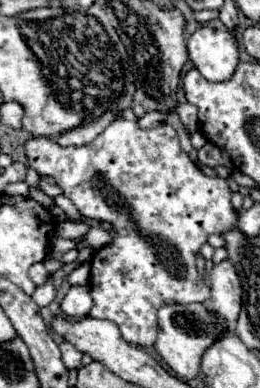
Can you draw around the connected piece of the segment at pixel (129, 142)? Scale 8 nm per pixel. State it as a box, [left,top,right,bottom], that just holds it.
[24,116,236,346]

